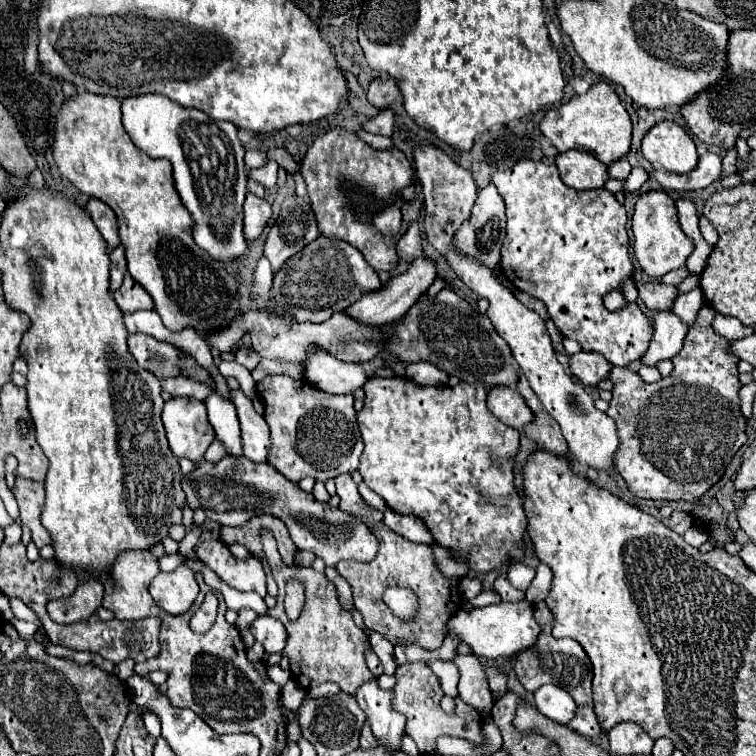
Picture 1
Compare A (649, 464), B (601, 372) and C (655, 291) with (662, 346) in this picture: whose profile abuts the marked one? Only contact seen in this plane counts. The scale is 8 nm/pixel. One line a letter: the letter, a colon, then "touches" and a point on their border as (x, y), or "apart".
A: touches (682, 344)
B: apart
C: touches (661, 310)

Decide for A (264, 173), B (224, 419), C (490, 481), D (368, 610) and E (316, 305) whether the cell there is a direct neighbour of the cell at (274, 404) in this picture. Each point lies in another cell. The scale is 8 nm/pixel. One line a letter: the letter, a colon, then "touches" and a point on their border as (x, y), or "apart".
A: apart
B: apart
C: touches (361, 440)
D: touches (342, 474)
E: apart

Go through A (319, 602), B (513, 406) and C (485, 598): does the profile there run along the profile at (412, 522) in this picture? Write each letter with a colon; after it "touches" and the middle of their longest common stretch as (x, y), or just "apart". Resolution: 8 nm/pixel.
A: apart
B: apart
C: apart

